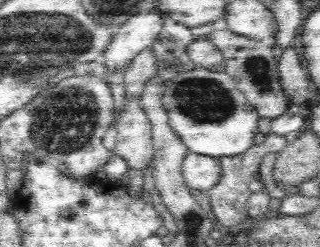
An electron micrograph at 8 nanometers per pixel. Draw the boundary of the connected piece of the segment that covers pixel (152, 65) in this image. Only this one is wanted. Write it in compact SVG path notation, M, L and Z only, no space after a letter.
M151 47L142 49L134 59L132 59L127 72L123 77L124 98L126 100L140 101L144 94L146 81L154 77L157 73L156 58Z

